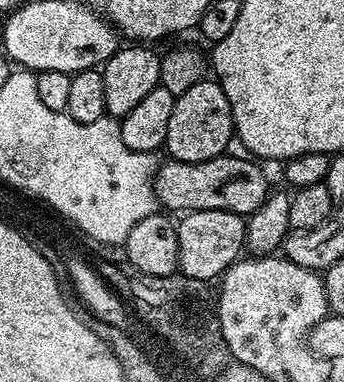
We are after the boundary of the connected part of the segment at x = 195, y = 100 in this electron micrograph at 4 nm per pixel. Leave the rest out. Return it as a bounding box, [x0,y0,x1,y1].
[164,79,235,163]

